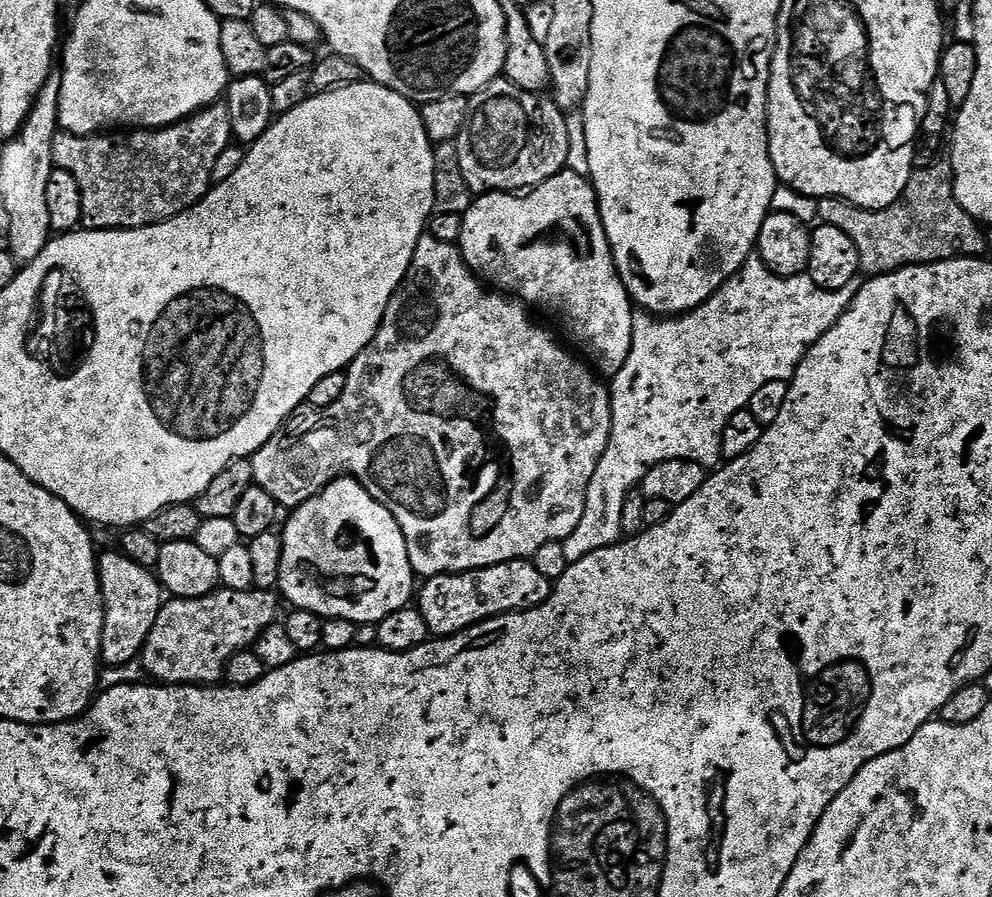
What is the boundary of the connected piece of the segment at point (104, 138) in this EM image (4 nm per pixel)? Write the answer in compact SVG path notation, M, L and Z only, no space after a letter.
M215 102L166 128L88 136L57 131L52 162L74 174L82 190L85 229L108 232L112 228L145 228L197 204L213 187L212 171L218 154L233 140L230 114L223 102Z

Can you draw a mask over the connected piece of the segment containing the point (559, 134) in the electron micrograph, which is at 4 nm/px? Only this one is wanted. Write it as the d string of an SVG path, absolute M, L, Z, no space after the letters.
M503 78L491 80L481 92L470 97L466 126L462 126L455 143L462 176L473 195L535 188L543 180L565 171L567 125L565 113L547 95L527 92Z

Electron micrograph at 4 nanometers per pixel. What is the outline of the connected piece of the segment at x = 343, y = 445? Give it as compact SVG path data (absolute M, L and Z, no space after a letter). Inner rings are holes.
M429 234L421 236L404 281L386 306L380 329L346 369L346 390L342 390L342 398L325 408L308 406L293 412L272 435L270 442L263 444L250 457L254 483L266 490L266 494L270 494L270 498L274 498L281 509L291 510L317 496L330 482L342 476L352 477L363 484L379 504L386 506L390 514L394 514L406 538L412 571L420 578L469 572L471 568L531 558L538 546L546 546L546 542L555 540L564 541L567 536L574 534L574 526L582 522L590 478L594 478L594 470L598 470L598 462L602 454L606 454L606 446L610 442L612 394L609 385L583 359L575 360L546 329L539 328L528 317L527 311L529 309L511 295L485 287L469 270L455 243L440 242ZM412 436L416 440L425 440L436 460L432 460L428 452L415 452L412 449Z

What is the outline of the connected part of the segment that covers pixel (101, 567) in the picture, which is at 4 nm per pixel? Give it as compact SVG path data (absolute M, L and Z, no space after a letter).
M113 550L113 552L101 551L96 561L96 569L100 575L101 598L104 600L103 663L108 666L131 664L143 653L146 638L160 613L162 603L160 581L149 569L138 566L138 562L130 562L130 558L126 558L123 552L119 550Z

